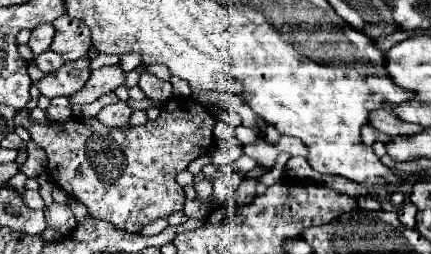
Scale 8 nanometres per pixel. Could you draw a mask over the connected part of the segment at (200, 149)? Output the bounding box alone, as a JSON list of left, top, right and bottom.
[16,97,216,233]

